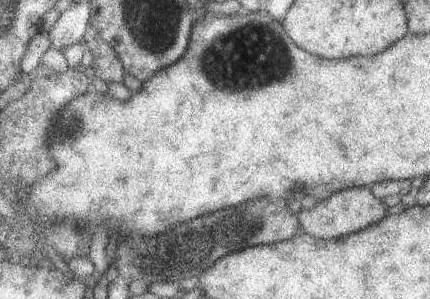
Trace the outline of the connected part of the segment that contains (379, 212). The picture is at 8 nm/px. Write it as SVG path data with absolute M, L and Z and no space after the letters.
M352 187L324 199L311 209L301 209L298 214L303 232L319 239L342 239L360 232L373 224L381 223L389 214L388 206L368 187Z

